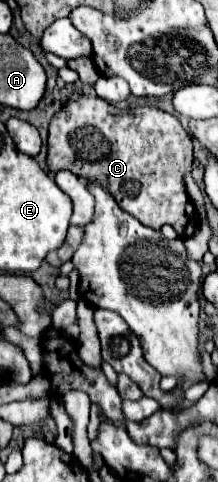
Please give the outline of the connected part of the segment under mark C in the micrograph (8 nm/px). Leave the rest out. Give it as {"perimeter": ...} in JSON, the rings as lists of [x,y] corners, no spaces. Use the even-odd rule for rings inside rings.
{"perimeter":[[[75,92],[49,124],[47,166],[51,172],[71,170],[81,178],[99,182],[141,224],[151,228],[171,224],[179,238],[189,238],[197,230],[197,212],[185,190],[185,174],[191,164],[189,134],[173,114],[159,108],[119,110],[97,96]]]}

